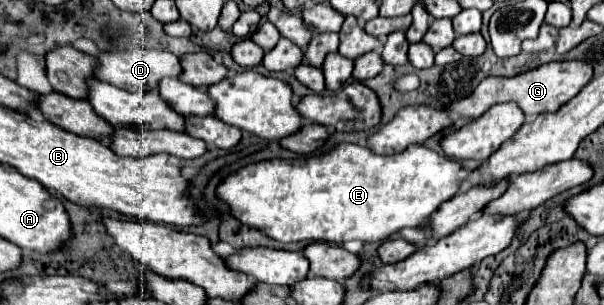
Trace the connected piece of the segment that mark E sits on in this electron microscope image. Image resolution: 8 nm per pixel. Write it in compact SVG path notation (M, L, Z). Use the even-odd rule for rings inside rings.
M340 143L334 151L326 155L298 157L298 159L270 159L248 165L238 173L228 175L218 185L218 197L224 199L232 215L244 225L266 231L268 237L280 243L294 241L324 241L324 243L344 243L350 239L386 241L390 235L404 227L420 227L430 215L460 191L464 181L462 165L448 159L424 145L412 145L396 155L374 155L368 147L358 147L352 143Z

